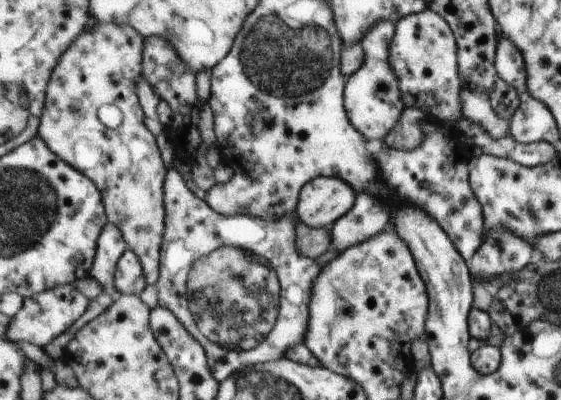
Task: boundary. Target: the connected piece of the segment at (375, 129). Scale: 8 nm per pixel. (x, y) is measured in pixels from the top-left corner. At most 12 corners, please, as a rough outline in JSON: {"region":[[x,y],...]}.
{"region":[[395,24],[359,42],[364,65],[346,79],[359,133],[384,140],[405,109],[389,63]]}

